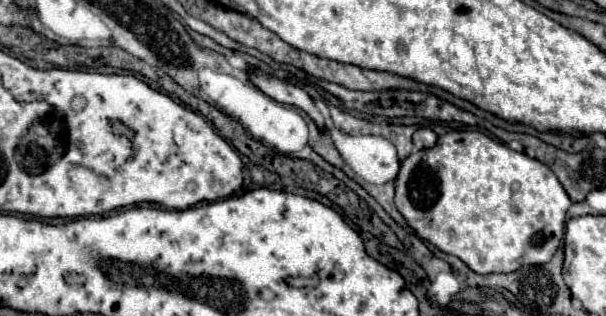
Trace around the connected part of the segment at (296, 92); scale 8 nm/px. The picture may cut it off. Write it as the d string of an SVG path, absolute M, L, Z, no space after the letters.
M254 70L250 74L250 80L256 88L260 88L264 94L268 94L270 98L274 98L276 102L282 102L282 104L290 104L290 106L296 106L300 110L304 110L318 126L320 132L324 132L326 128L326 122L322 118L322 114L318 112L318 108L314 106L314 100L298 86L292 86L292 84L286 84L278 78L272 78L260 70Z

